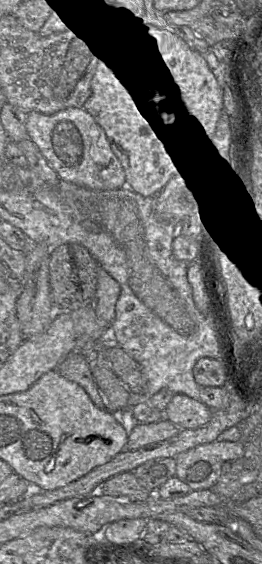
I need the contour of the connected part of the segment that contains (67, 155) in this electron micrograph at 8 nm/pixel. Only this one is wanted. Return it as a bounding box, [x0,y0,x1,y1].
[26,108,128,191]

